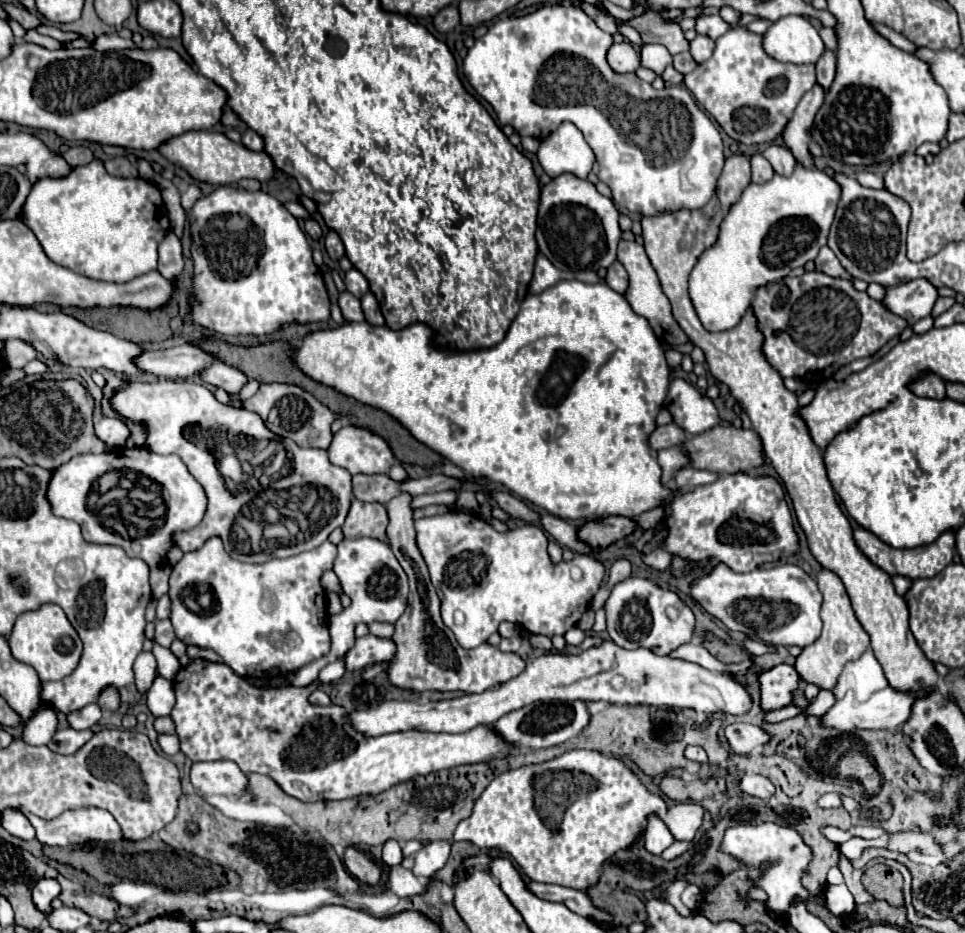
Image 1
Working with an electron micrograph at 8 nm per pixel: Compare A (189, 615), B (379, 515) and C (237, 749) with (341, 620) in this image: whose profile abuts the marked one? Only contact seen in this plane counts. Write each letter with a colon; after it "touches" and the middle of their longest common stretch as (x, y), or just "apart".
A: touches (319, 658)
B: touches (367, 537)
C: touches (318, 674)

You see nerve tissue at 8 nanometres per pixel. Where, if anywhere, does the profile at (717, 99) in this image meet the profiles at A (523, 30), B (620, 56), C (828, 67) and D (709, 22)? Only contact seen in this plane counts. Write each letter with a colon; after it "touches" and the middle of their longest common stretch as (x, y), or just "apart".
A: touches (696, 101)
B: apart
C: touches (815, 73)
D: touches (724, 33)

